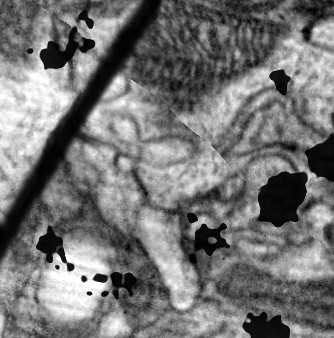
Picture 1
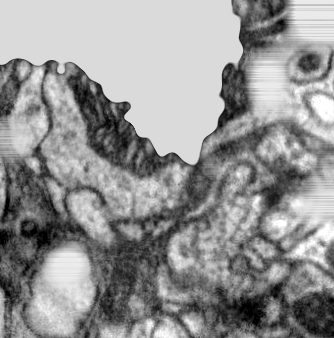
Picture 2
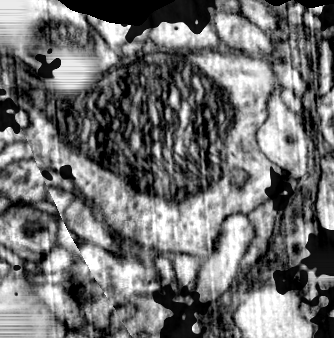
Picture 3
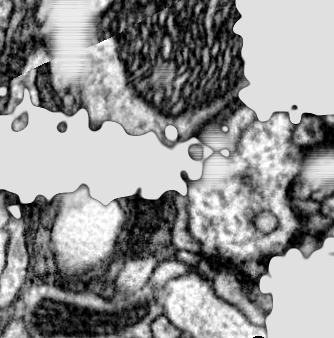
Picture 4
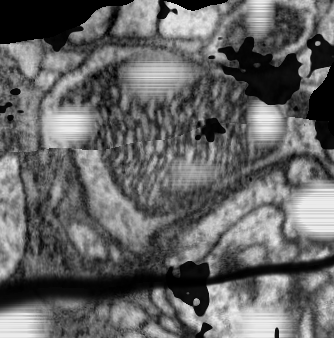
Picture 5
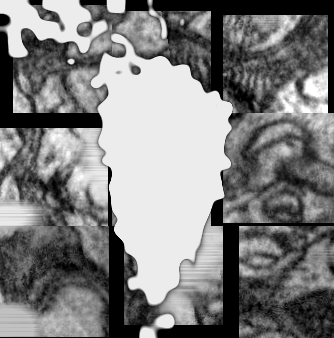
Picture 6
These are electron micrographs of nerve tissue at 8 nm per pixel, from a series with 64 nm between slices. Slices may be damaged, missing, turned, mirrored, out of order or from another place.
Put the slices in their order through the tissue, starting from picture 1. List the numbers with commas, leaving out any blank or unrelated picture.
1, 6, 3, 2, 4, 5

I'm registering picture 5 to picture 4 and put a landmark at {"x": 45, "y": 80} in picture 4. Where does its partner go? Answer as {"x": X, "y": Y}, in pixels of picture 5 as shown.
{"x": 25, "y": 171}

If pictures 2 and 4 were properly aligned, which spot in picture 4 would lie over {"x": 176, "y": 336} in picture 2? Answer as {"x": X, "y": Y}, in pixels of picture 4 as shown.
{"x": 194, "y": 283}

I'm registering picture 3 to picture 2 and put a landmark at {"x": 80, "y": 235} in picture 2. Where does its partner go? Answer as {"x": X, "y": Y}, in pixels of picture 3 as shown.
{"x": 246, "y": 262}

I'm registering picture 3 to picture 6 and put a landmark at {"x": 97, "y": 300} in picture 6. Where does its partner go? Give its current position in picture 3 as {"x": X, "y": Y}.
{"x": 250, "y": 306}

